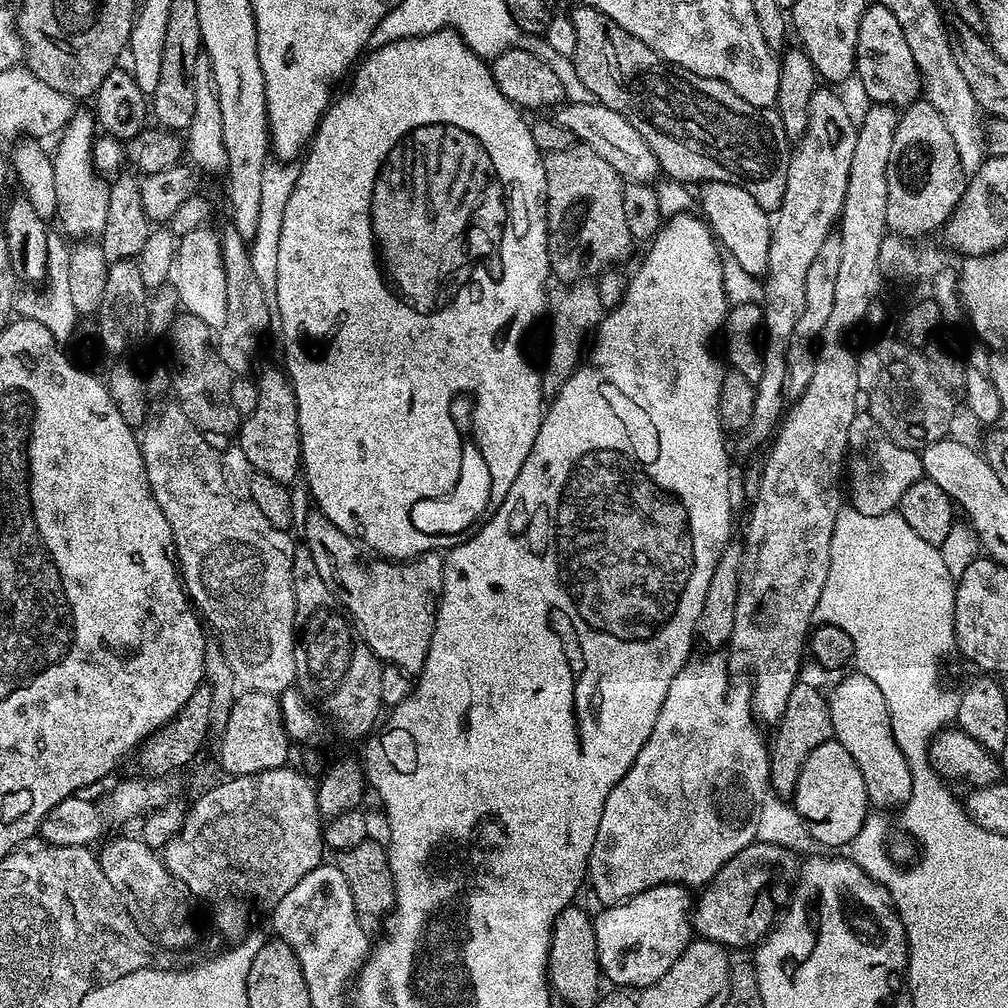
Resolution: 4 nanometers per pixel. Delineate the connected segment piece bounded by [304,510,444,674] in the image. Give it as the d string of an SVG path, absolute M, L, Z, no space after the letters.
M312 510L305 518L304 536L308 539L305 540L306 546L314 558L314 566L318 566L318 574L322 574L326 586L330 586L330 590L336 595L339 607L350 617L360 639L366 642L376 659L385 665L396 667L402 673L419 674L426 662L430 638L436 625L436 611L440 605L444 581L444 556L435 551L425 552L423 556L407 562L376 558L373 559L373 564L363 564L357 541L338 530L338 526L331 524L318 510Z

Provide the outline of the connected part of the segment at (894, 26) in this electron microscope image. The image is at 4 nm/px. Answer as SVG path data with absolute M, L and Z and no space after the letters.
M879 2L869 3L868 8L862 14L862 20L858 22L858 46L856 47L856 70L854 73L855 79L860 79L860 88L869 96L869 101L872 104L887 104L889 106L907 106L909 104L915 104L917 100L922 96L922 85L920 72L918 66L914 62L914 57L910 54L909 43L906 42L906 37L902 32L901 26L898 24L898 19L886 8L886 6Z

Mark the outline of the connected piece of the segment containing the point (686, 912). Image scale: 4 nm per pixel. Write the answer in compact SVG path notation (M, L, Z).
M659 884L657 888L646 890L642 894L630 897L623 904L610 904L601 907L600 913L594 916L592 921L597 942L597 962L600 971L605 977L613 980L613 985L623 986L628 990L643 990L652 984L678 962L682 950L692 943L694 929L690 919L690 913L694 907L693 897L688 897L689 889L683 884Z

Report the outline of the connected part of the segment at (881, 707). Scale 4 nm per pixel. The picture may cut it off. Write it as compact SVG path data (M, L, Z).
M857 672L849 674L827 695L833 739L844 746L857 763L866 783L869 805L878 810L902 808L912 797L913 776L892 734L882 690L865 675Z

